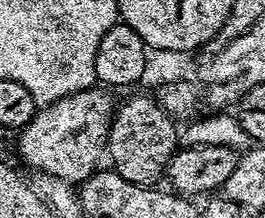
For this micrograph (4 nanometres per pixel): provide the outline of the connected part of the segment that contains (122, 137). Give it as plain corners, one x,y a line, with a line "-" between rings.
136,94
133,98
128,98
124,103
115,107
115,114
112,117
112,124
108,132
106,145
107,157
112,157
111,165
114,167
118,176
122,180
130,180
130,184
139,186
155,187
159,178
165,177
169,162
172,161
178,149
178,128
177,123
170,117
167,112
156,101
155,97
144,94

